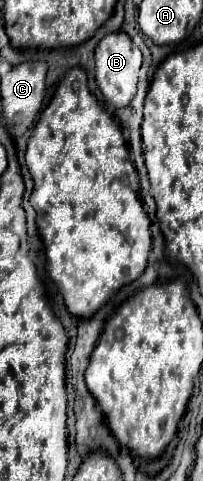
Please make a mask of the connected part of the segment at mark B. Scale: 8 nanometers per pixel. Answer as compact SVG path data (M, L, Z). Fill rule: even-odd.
M124 31L108 33L106 37L100 39L100 43L96 45L96 71L94 71L94 75L96 75L96 83L98 83L108 105L126 107L132 101L132 97L136 93L140 63L142 63L142 53Z

